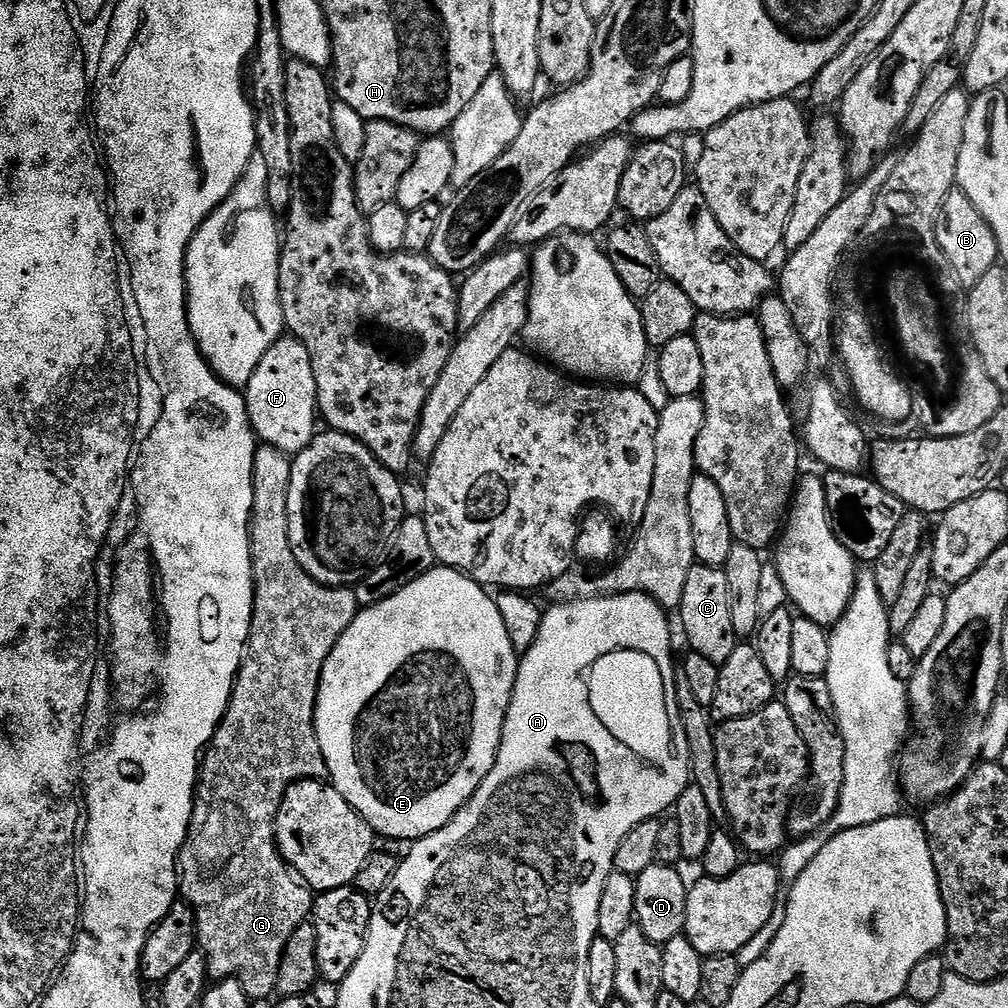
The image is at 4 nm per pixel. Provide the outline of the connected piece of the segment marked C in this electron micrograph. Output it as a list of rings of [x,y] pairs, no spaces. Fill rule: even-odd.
[[[693,564],[690,575],[686,577],[686,590],[682,590],[682,602],[678,609],[688,648],[710,658],[710,662],[722,665],[730,654],[734,654],[738,637],[734,622],[730,618],[730,590],[723,568]]]

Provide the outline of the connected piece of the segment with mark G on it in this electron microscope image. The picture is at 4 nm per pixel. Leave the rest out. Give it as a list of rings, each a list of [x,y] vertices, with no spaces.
[[[267,446],[257,447],[254,458],[254,506],[252,507],[252,524],[250,542],[252,543],[252,577],[256,593],[254,594],[254,610],[252,611],[252,629],[248,635],[248,646],[244,650],[244,661],[240,663],[240,672],[236,675],[236,684],[232,687],[232,697],[228,703],[226,714],[222,722],[212,735],[212,742],[208,745],[202,756],[202,763],[198,769],[198,783],[196,785],[196,800],[192,803],[192,817],[188,827],[188,837],[182,846],[178,857],[178,892],[183,903],[192,908],[196,919],[196,942],[199,951],[203,952],[208,963],[208,974],[213,981],[237,980],[242,990],[252,1000],[267,1000],[276,992],[278,982],[278,966],[282,962],[282,950],[286,950],[286,942],[290,942],[290,934],[298,930],[312,915],[314,893],[284,860],[280,847],[276,844],[276,815],[280,812],[280,804],[284,800],[286,790],[291,784],[300,780],[328,780],[328,767],[326,758],[322,754],[322,746],[318,742],[316,733],[316,699],[320,689],[322,670],[326,666],[326,658],[334,650],[338,638],[354,622],[358,605],[356,593],[352,588],[330,588],[320,584],[294,558],[294,550],[290,546],[288,537],[288,491],[290,490],[290,474],[292,473],[292,460],[289,453],[279,452],[277,448]]]

